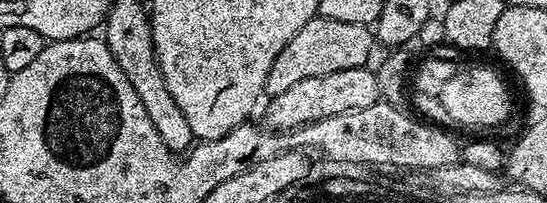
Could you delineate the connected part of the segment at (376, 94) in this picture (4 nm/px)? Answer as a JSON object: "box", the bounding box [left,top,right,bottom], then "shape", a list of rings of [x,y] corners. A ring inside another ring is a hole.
{"box":[268,66,381,133],"shape":[[[371,66],[342,69],[338,73],[326,73],[322,77],[306,77],[298,85],[290,85],[281,95],[271,96],[268,107],[269,128],[283,133],[300,127],[303,123],[313,123],[322,117],[334,117],[334,113],[346,113],[354,109],[366,109],[366,105],[381,102],[378,77]]]}

